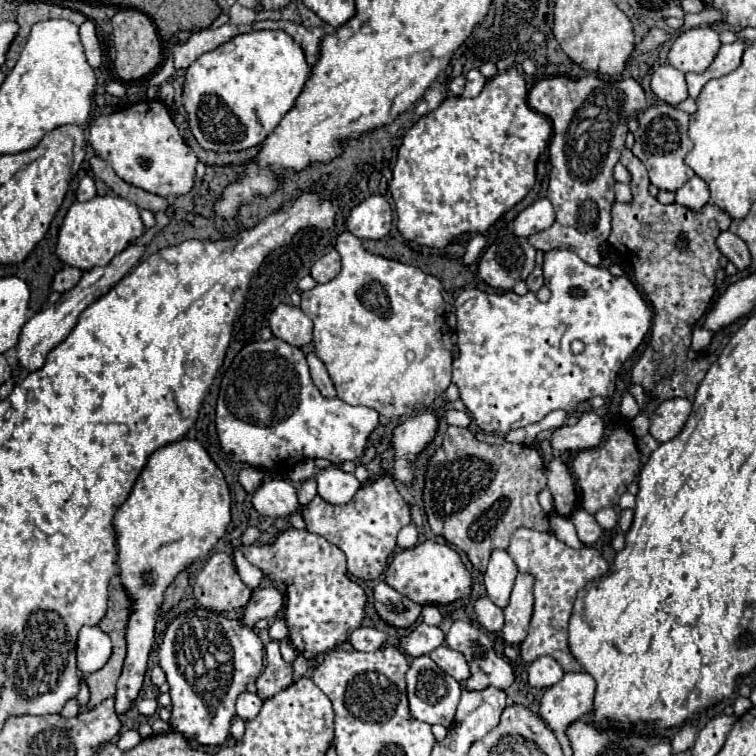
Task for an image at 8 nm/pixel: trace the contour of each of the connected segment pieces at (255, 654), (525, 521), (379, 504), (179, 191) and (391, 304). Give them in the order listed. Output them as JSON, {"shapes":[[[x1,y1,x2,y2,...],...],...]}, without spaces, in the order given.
{"shapes":[[[205,608,179,614,165,630,159,648,159,666,171,686,173,732,197,740,203,746,221,746,229,736,237,696,245,692,247,682,263,670,263,654,265,648,259,636,237,620]],[[453,426,453,458,447,456,449,462,431,466,427,470,425,476,425,512,429,518,429,526,437,536,443,536,449,544,455,544,457,548,461,548,469,562,473,564,473,568,477,572,485,572,489,556,495,548,507,550,509,546,509,538,511,534,525,526,531,528,531,520,533,520,533,530,541,530,547,532,549,530,549,520,547,514,543,512,537,496,539,492,545,488,545,472,543,472,543,462,539,452,532,447,523,446,523,444,485,444,479,442,471,430,467,428,459,428]],[[381,476,375,484,359,488,359,492,343,506,333,506,319,496,305,508,303,520,309,532,325,536,329,542,339,546,347,556,347,568,355,578,377,580,397,546,397,534,411,522,409,506,399,496,391,478]],[[161,100,139,102,107,116,97,116,89,128,89,144,127,184,165,198,183,196,193,188,197,156,181,138]],[[349,230,339,234,335,248,343,262,339,276,327,284,317,284,309,292,301,292,301,310,305,310,315,324,315,354,327,366,337,396,353,406,369,406,387,418,429,408,451,384,453,344,451,328,445,322,441,282,419,268,367,252,361,240]]]}

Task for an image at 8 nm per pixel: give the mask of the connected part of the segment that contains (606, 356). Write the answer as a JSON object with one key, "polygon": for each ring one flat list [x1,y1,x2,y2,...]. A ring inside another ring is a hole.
{"polygon":[[553,250,545,254,543,278,551,290,551,298,545,304,533,292,517,296,515,292,489,294,465,290,455,300,459,356,453,362,453,382,459,386,467,412,483,432,507,434,543,420,553,410,571,414,579,402,593,396,611,396,619,368,639,348,651,328,653,312,639,288,625,274,613,276,607,268,589,266,571,250],[573,286,583,288,585,296,573,298],[573,342,581,342,583,350,575,352]]}

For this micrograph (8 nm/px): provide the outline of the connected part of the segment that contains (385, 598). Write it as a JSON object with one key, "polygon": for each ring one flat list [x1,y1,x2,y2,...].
{"polygon":[[379,582,373,590,377,614,391,626,409,628,411,614,421,614,421,606,395,592,387,582]]}

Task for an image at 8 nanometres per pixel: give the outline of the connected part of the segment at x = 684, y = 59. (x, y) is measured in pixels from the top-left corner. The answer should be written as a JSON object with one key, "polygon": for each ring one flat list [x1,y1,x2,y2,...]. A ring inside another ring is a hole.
{"polygon":[[703,26,683,32,669,50,669,64,681,72,705,72,719,50,719,32]]}

